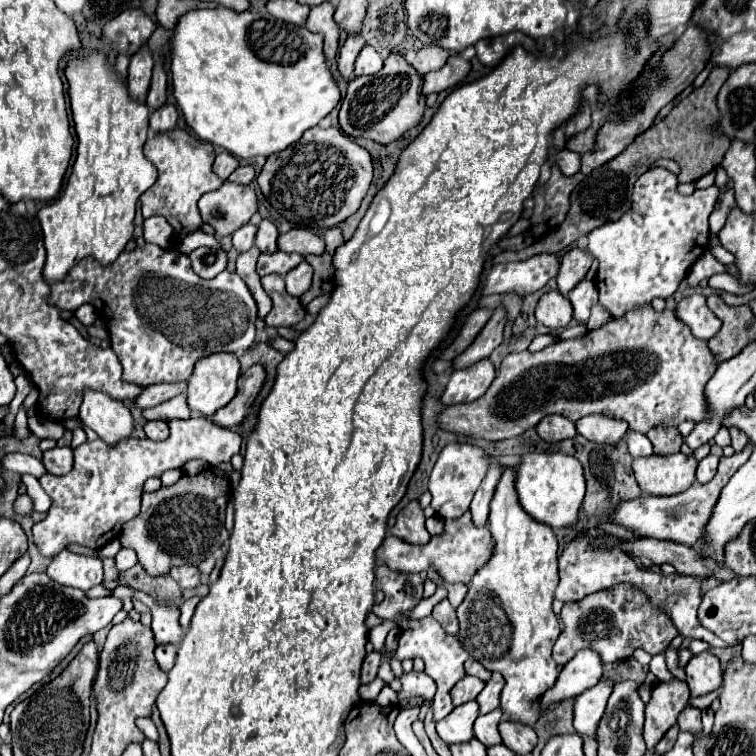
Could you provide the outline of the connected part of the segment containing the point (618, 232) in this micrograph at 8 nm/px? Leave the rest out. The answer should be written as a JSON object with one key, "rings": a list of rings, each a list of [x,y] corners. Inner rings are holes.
{"rings":[[[720,168],[716,170],[714,184],[720,188],[720,196],[716,186],[682,196],[676,190],[678,180],[670,170],[648,170],[634,184],[630,210],[620,220],[608,222],[588,234],[588,252],[600,262],[596,274],[600,280],[596,282],[600,304],[606,306],[612,316],[622,316],[622,312],[628,312],[634,304],[648,304],[656,296],[668,298],[678,290],[690,266],[708,250],[710,232],[718,234],[726,224],[728,214],[736,208],[734,192],[732,188],[726,188],[728,176]],[[716,198],[720,206],[714,210]]]}

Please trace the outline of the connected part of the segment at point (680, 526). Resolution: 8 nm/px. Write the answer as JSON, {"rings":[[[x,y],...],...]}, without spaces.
{"rings":[[[746,448],[746,452],[734,454],[730,458],[720,458],[720,466],[716,476],[708,484],[692,484],[692,488],[674,494],[674,496],[640,496],[634,500],[622,500],[616,510],[610,512],[610,522],[624,526],[626,530],[632,530],[640,538],[658,538],[658,540],[672,540],[684,546],[694,546],[702,538],[706,538],[706,524],[712,516],[712,510],[718,502],[718,496],[722,488],[728,484],[732,474],[748,460],[752,448]]]}

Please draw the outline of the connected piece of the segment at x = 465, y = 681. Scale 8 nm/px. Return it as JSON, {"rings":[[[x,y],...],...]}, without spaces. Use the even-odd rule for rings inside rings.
{"rings":[[[464,676],[454,688],[452,688],[452,700],[456,706],[464,704],[464,702],[470,702],[470,700],[476,700],[476,696],[482,692],[484,688],[484,682],[480,678],[474,678],[474,676]]]}

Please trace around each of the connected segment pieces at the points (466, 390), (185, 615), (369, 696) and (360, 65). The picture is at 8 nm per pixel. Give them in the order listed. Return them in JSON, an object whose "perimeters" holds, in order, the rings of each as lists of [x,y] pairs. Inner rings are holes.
{"perimeters":[[[[488,358],[468,368],[456,370],[442,394],[442,402],[446,406],[454,406],[478,400],[490,388],[492,380],[494,380],[494,364]]],[[[194,596],[194,598],[190,598],[190,600],[186,600],[184,604],[182,604],[182,614],[180,614],[180,626],[184,628],[184,630],[188,630],[188,626],[190,626],[190,620],[192,620],[192,616],[194,616],[194,610],[196,610],[196,604],[200,602],[200,598],[198,596]]],[[[376,678],[376,680],[372,680],[370,684],[362,684],[360,686],[360,698],[364,700],[364,702],[372,702],[378,694],[380,694],[380,690],[382,690],[382,686],[384,686],[384,682],[380,680],[380,678]]],[[[364,46],[362,52],[358,54],[356,60],[356,70],[354,76],[364,76],[364,74],[376,74],[382,68],[382,58],[372,46]]]]}

